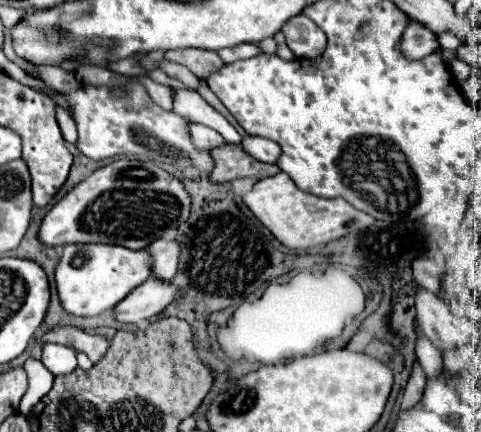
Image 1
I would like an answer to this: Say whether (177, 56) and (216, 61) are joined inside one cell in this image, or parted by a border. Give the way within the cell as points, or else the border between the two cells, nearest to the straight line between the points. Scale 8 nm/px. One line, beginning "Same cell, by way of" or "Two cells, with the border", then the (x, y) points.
Same cell, by way of (188, 57)

